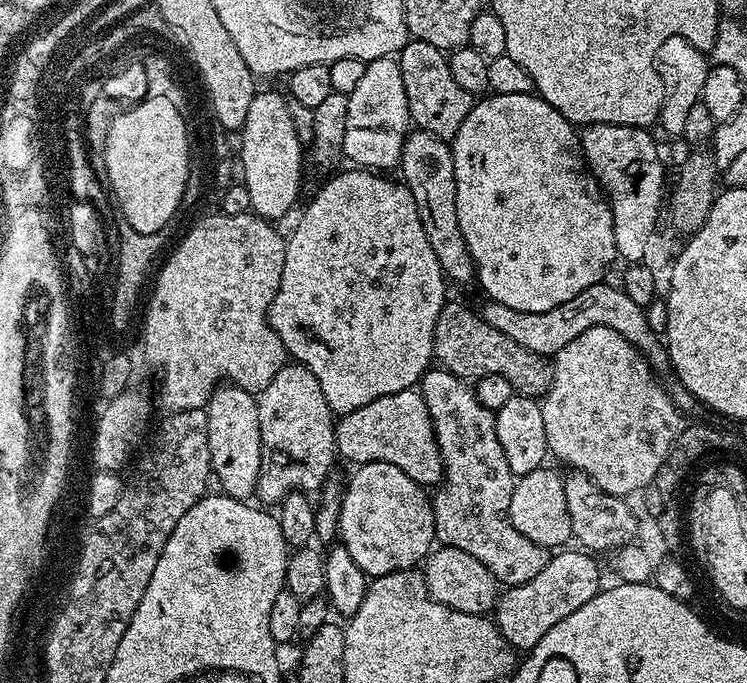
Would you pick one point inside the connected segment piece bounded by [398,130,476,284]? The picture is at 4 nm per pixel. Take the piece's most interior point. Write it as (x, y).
(427, 164)

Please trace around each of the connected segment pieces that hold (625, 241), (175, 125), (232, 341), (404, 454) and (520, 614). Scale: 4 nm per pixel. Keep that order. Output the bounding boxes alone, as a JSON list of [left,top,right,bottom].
[[579,124,666,265],[102,95,189,230],[144,211,290,413],[336,388,444,486],[494,550,602,650]]

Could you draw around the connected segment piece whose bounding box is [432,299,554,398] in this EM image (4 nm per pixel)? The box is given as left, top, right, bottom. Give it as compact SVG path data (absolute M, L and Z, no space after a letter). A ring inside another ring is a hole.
M449 299L434 322L434 342L432 354L435 363L453 372L460 380L475 382L483 376L501 376L512 384L513 393L521 396L543 398L550 390L554 370L553 361L547 356L539 356L518 342L506 338L502 330L494 330L490 322L480 317L479 311L467 308L458 301Z

